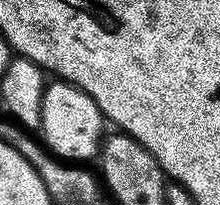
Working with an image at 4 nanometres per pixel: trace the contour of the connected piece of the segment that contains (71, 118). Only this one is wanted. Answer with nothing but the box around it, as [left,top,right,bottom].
[39,79,105,162]

